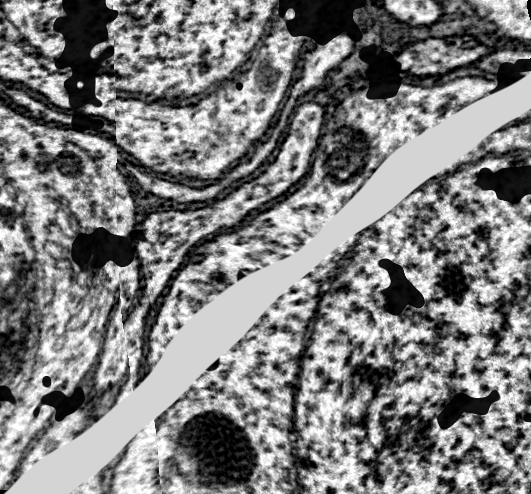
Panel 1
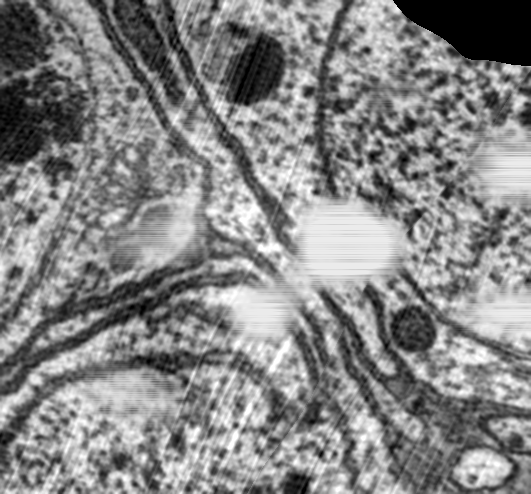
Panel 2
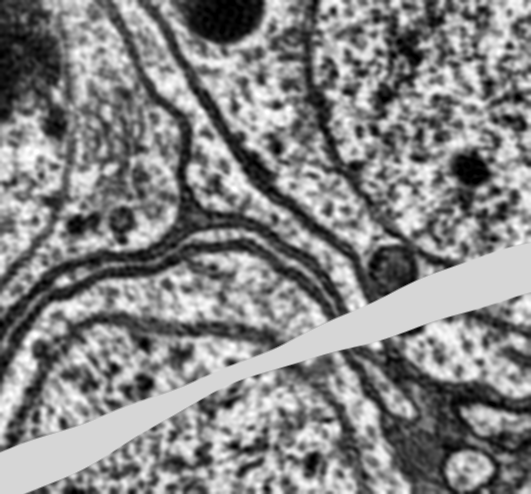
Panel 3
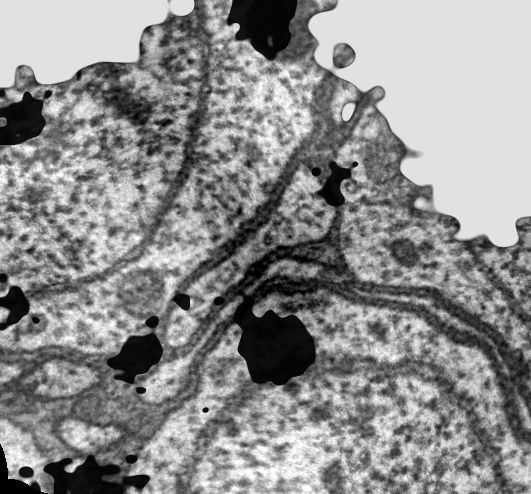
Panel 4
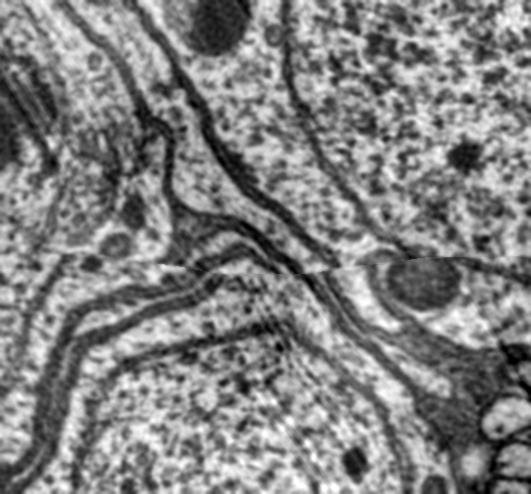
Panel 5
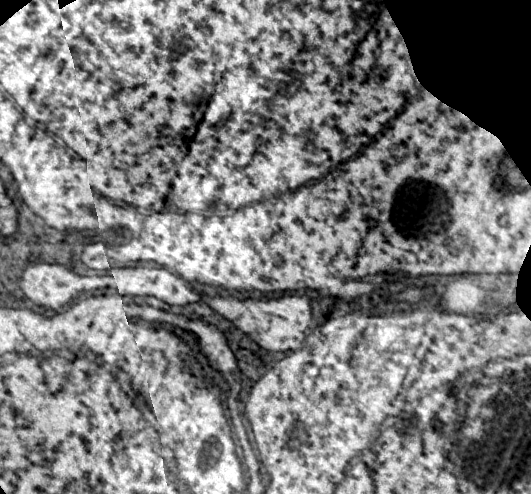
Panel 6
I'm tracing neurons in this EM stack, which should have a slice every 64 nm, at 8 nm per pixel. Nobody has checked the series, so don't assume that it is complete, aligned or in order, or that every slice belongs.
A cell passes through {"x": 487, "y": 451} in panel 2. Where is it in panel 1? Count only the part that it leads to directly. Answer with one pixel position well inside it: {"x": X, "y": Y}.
{"x": 407, "y": 2}

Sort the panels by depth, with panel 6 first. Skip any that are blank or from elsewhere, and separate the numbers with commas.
6, 4, 1, 3, 5, 2

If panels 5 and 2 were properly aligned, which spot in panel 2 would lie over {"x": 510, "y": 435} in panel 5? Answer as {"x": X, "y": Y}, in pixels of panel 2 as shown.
{"x": 476, "y": 486}

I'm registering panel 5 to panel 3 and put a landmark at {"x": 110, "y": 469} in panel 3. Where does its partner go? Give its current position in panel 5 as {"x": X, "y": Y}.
{"x": 152, "y": 449}

